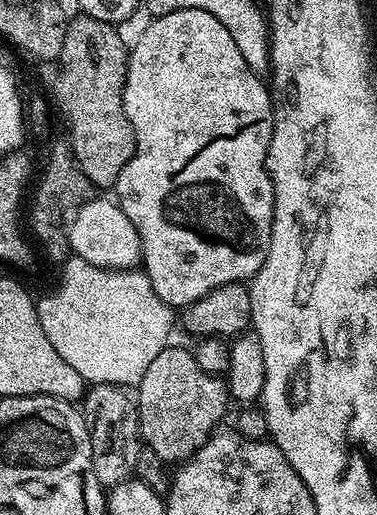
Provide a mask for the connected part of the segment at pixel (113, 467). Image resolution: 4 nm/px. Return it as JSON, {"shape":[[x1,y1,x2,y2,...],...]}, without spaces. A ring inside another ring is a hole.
{"shape":[[94,384,86,391,81,406,88,415,95,414,95,422,90,423,91,459,95,474,101,480,108,478,108,483,114,484,132,477,135,465,139,462,139,446,141,450,141,435,139,433,139,411,126,389,109,384]]}

